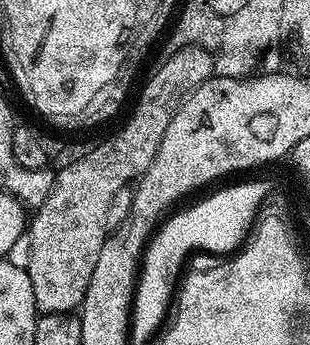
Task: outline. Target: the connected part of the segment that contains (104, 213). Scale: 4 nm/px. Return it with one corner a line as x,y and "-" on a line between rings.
201,44
187,45
167,58
148,78
139,96
139,105
123,131
109,137
104,144
96,143
85,158
56,171
49,198
45,198
30,217
31,245
26,270
29,282
33,282
35,307
40,313
74,313
82,304
85,290
89,290
89,278
93,278
93,269
101,255
101,246
105,246
107,235
123,220
123,212
115,212
123,191
125,196
145,170
149,170
157,146
161,146
161,138
180,104
194,88
215,75
212,49
203,48

